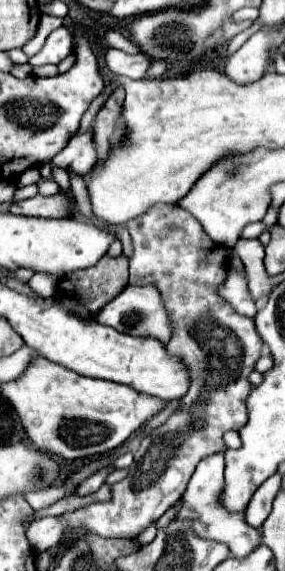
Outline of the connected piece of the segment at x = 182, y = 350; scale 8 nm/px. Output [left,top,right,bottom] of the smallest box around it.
[26,204,262,552]

